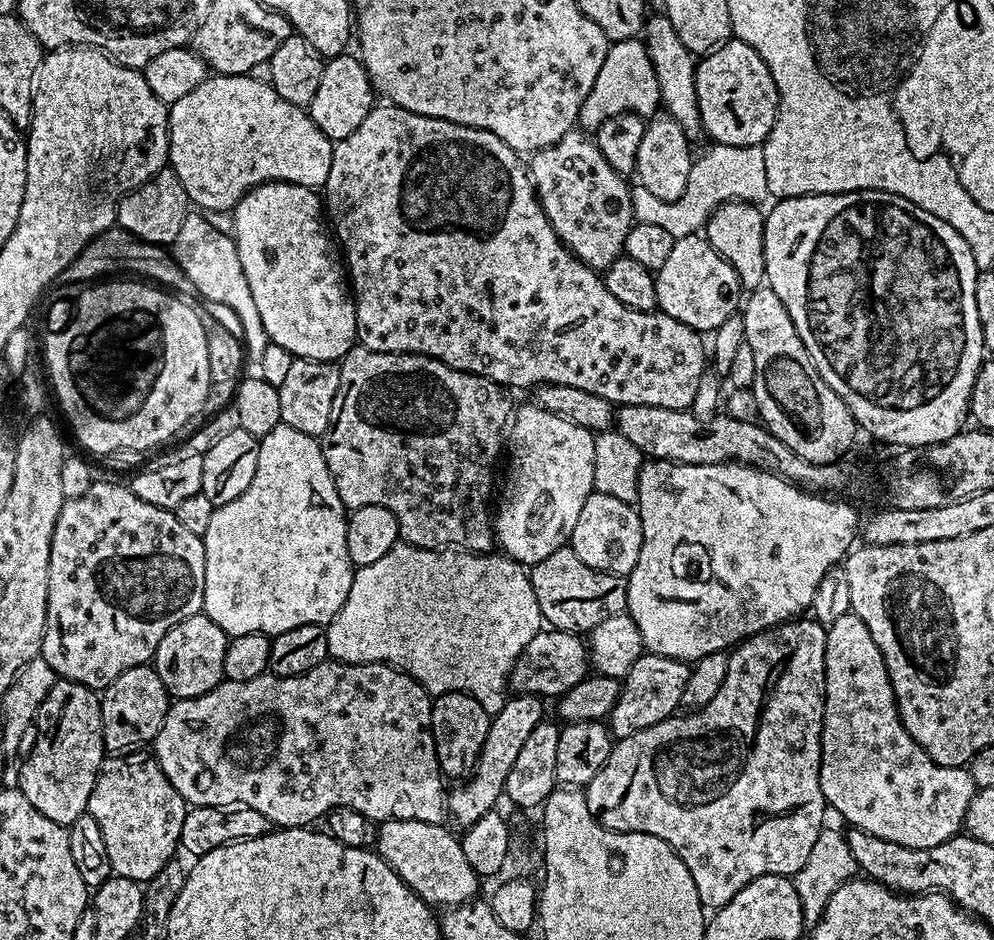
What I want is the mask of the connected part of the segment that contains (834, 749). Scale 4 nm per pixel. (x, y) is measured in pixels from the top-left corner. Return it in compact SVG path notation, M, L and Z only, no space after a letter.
M852 611L842 614L842 618L838 618L838 622L829 624L826 628L824 725L820 735L820 785L822 786L825 805L831 811L833 808L845 820L845 825L862 830L866 834L874 834L874 838L882 838L886 842L898 842L898 846L910 846L911 848L938 846L950 839L951 836L957 835L961 831L964 815L970 806L972 797L978 791L975 782L970 778L967 767L951 768L950 766L934 763L930 758L930 754L926 754L926 750L922 750L922 746L918 746L918 742L914 742L914 738L910 738L910 734L904 728L902 721L900 721L900 715L896 709L894 690L892 689L892 683L888 677L882 654L878 650L878 646L874 646L874 638L870 638L870 630L866 630L866 622L862 622L862 618L855 616Z

